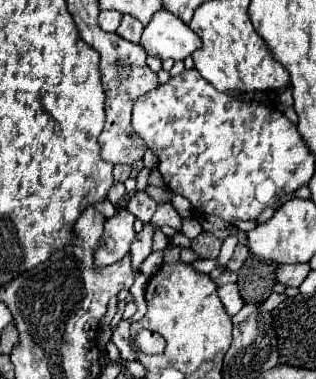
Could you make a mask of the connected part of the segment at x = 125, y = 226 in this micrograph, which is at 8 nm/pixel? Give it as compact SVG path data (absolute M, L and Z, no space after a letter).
M120 209L116 215L104 221L104 235L100 239L98 249L94 251L94 265L106 267L120 261L134 241L134 215L126 209Z

